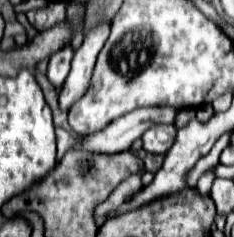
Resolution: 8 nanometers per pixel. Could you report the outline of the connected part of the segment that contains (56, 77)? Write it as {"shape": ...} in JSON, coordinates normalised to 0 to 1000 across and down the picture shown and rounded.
{"shape":[[[303,186],[269,194],[261,211],[244,211],[218,253],[209,253],[209,287],[201,287],[201,329],[218,338],[218,354],[244,371],[278,346],[286,312],[295,312],[295,270],[303,270],[303,245],[312,245],[312,203]]]}

